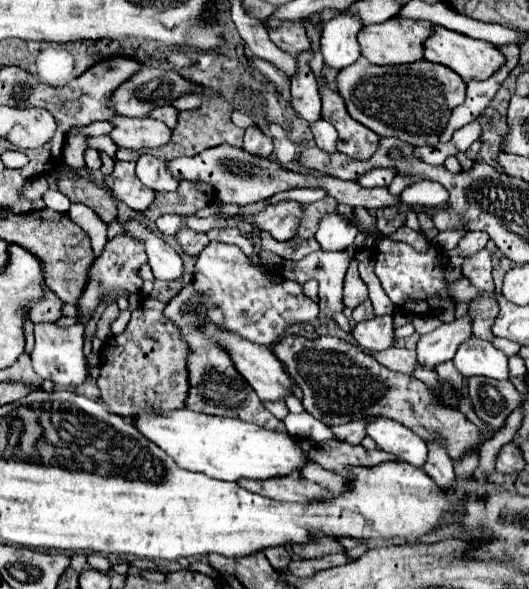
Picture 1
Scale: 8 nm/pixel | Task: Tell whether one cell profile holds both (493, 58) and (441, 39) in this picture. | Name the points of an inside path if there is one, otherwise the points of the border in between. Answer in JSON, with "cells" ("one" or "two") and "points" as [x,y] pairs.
{"cells":"one","points":[[495,54],[470,61]]}

